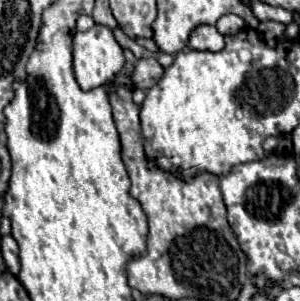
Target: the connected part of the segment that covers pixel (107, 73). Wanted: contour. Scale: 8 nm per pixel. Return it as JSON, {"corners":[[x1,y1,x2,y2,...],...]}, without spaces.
{"corners":[[95,24,87,32,75,32,75,36,73,36,73,70,75,70,75,78,77,78,77,84,81,86,81,90,91,90,95,86,109,82,117,72,121,72,123,64,125,64,123,48,117,44,117,40,109,28]]}

